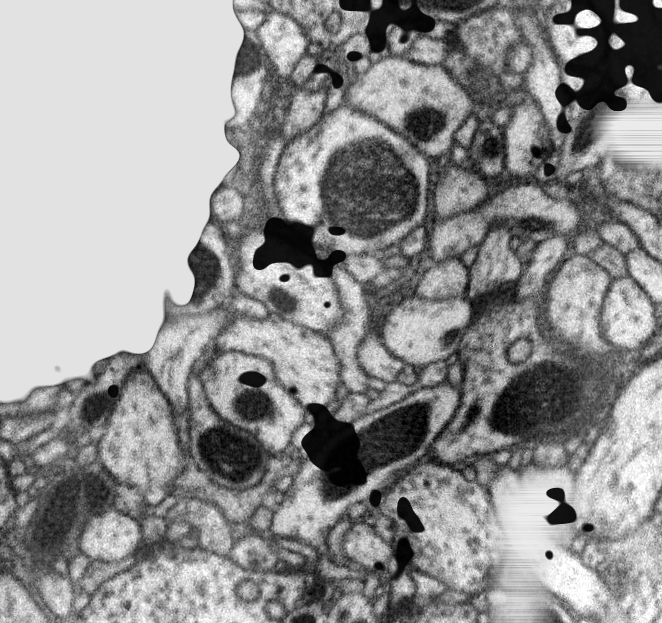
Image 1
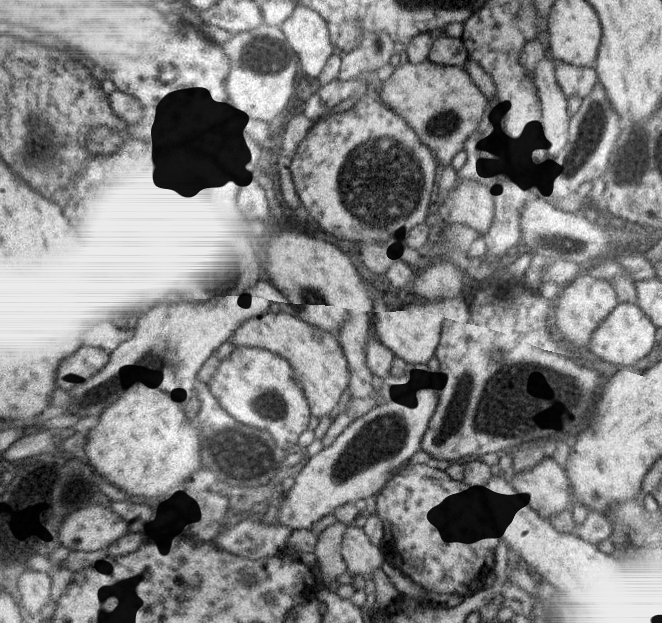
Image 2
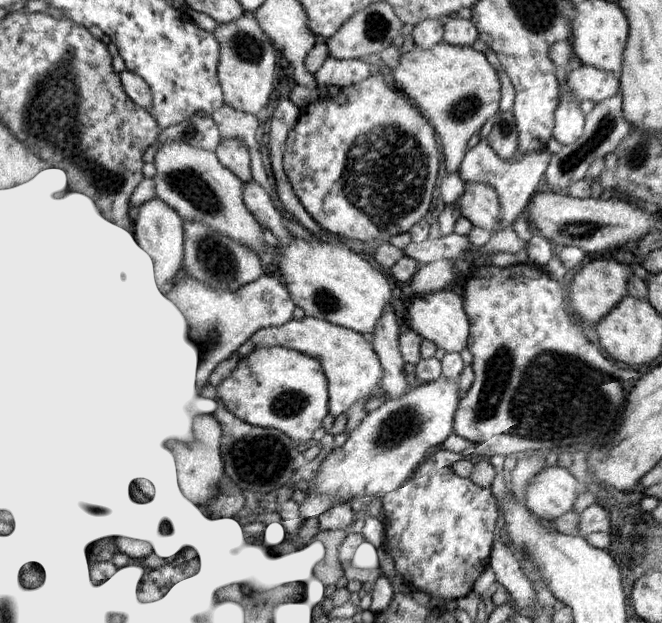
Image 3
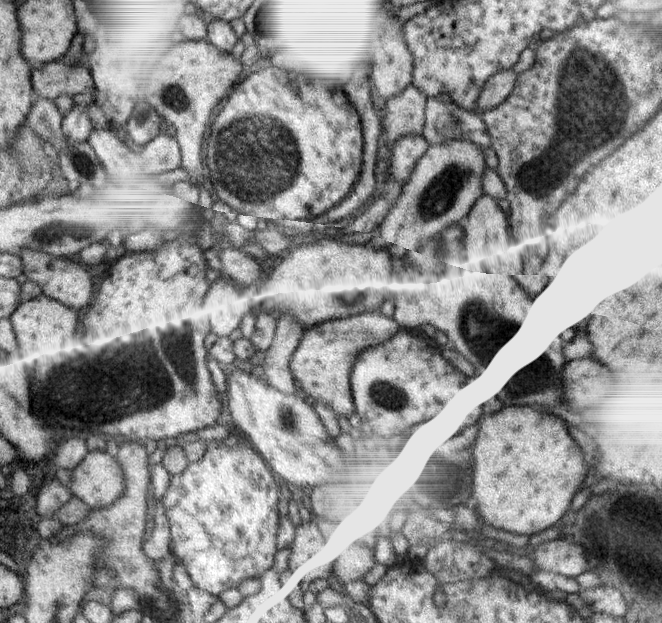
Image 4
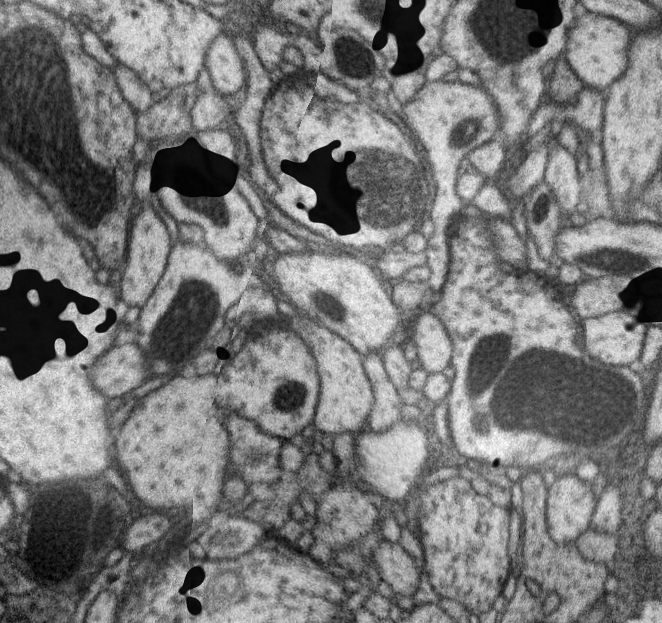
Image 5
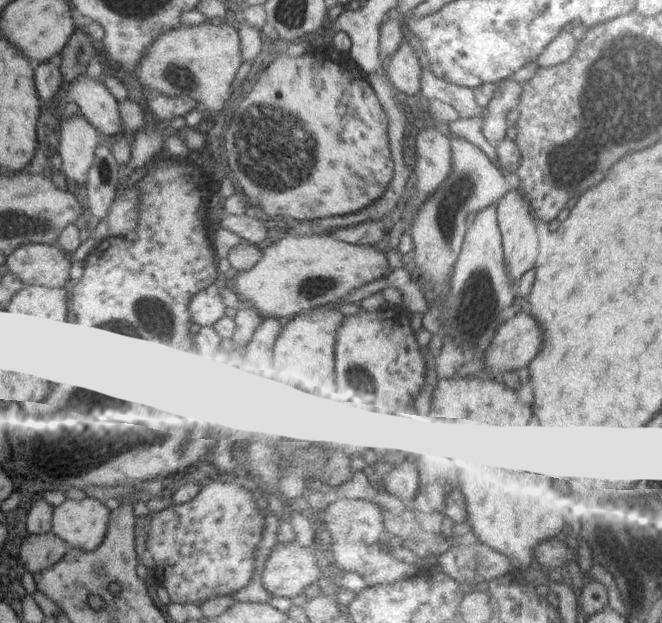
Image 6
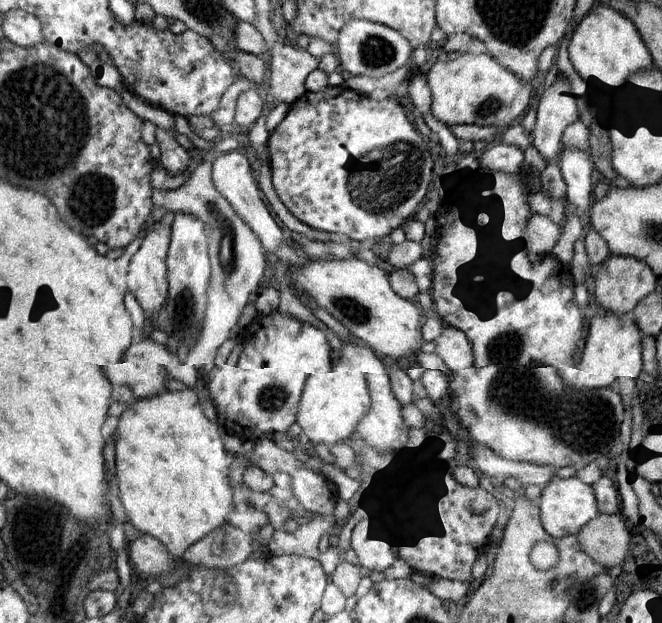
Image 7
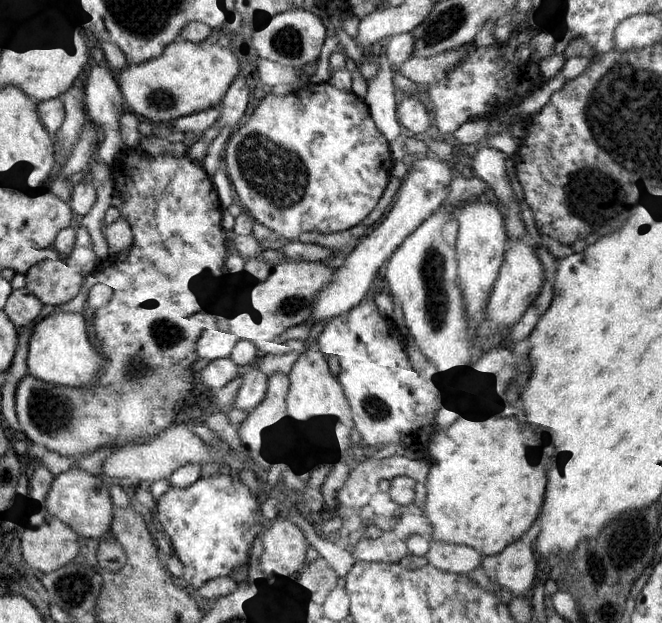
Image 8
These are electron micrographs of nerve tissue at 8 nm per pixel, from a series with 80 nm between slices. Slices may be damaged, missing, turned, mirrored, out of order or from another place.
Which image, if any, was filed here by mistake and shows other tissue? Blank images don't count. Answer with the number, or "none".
none

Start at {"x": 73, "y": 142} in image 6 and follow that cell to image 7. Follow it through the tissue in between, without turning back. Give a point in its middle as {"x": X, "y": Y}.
{"x": 576, "y": 165}

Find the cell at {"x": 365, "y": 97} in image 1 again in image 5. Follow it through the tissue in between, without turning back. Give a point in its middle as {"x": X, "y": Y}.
{"x": 449, "y": 120}

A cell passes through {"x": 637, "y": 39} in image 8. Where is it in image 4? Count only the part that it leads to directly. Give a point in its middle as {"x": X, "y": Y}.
{"x": 650, "y": 0}

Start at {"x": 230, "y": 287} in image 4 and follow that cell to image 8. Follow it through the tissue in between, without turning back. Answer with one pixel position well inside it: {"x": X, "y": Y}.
{"x": 216, "y": 345}

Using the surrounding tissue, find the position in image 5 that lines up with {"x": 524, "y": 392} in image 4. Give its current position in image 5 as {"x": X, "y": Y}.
{"x": 170, "y": 366}

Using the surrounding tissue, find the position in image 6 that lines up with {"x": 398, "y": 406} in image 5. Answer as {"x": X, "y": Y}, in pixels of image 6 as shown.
{"x": 253, "y": 356}

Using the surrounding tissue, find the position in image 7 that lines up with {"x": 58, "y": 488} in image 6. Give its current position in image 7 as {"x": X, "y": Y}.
{"x": 587, "y": 468}

